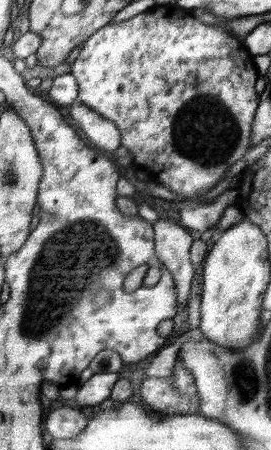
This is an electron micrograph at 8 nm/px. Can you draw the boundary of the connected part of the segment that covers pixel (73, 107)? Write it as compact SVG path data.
M78 98L68 108L69 117L96 147L114 152L121 145L121 133L113 122L85 106Z

